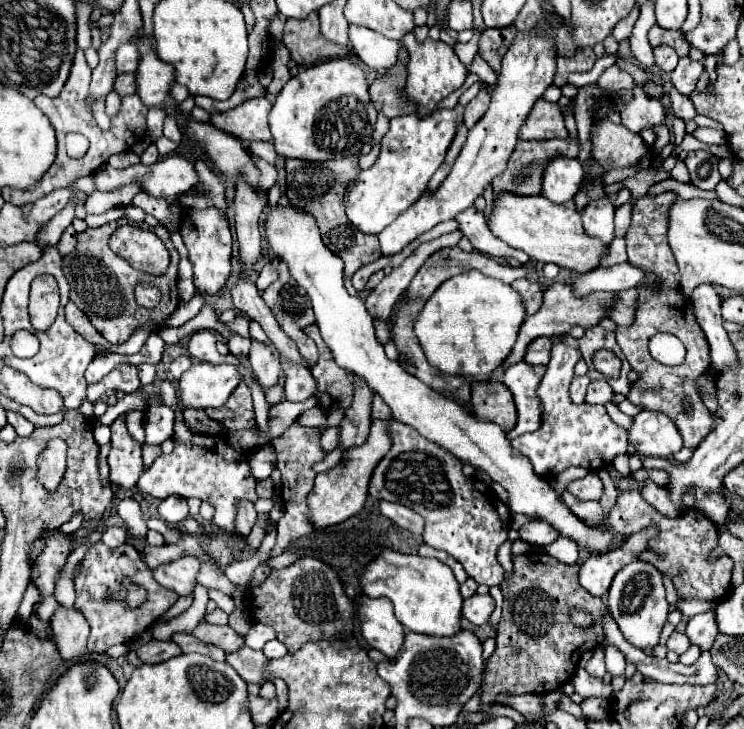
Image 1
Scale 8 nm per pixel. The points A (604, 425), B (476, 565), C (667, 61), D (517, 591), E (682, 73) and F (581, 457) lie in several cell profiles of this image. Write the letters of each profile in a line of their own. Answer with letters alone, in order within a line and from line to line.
A F
B
C
D
E

